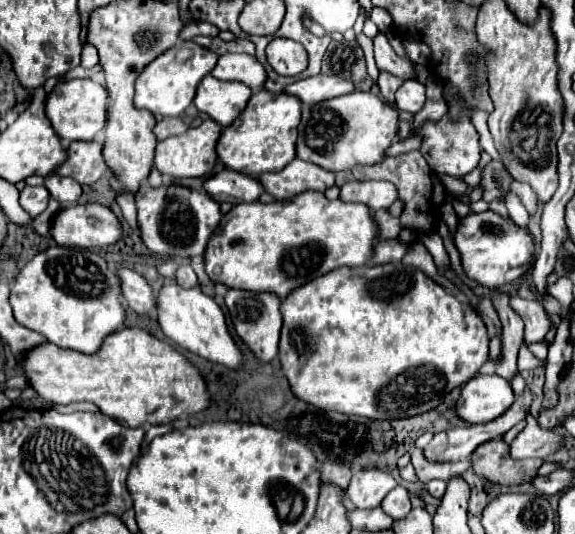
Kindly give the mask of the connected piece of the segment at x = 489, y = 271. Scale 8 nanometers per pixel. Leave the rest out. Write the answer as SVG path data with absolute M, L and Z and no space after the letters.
M493 210L481 214L471 212L465 218L461 218L455 232L455 246L461 254L461 266L467 278L487 288L501 288L505 284L519 280L533 262L531 236L513 220L505 220Z

